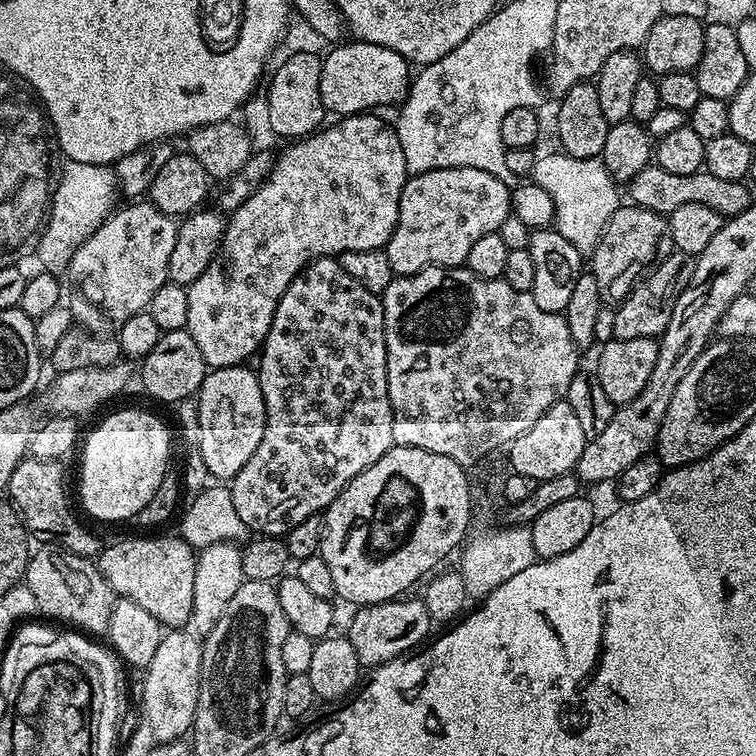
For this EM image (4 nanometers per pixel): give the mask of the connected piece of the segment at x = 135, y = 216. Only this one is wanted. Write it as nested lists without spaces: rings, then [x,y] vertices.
[[[128,202],[122,208],[113,211],[104,225],[94,230],[82,246],[78,246],[66,269],[66,277],[72,283],[72,319],[79,327],[97,334],[119,333],[126,318],[134,318],[134,314],[145,311],[158,286],[169,283],[168,267],[170,253],[174,250],[177,221],[162,214],[162,210],[155,208],[151,202]]]

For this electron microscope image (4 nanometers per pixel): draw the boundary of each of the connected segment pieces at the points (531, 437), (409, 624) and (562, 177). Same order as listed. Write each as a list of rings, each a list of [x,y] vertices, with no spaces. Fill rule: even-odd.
[[[568,399],[554,402],[554,406],[550,406],[550,410],[546,410],[546,414],[542,414],[542,418],[538,418],[538,422],[534,422],[526,434],[512,441],[507,449],[508,460],[512,463],[511,471],[526,474],[526,478],[534,478],[538,482],[546,478],[558,478],[558,474],[566,474],[575,469],[589,439],[578,423],[574,406],[570,406]]]
[[[397,598],[381,604],[366,604],[353,611],[356,613],[348,624],[346,635],[350,646],[354,646],[354,654],[358,654],[361,665],[379,666],[391,660],[401,659],[419,649],[429,639],[428,631],[434,628],[434,622],[423,599],[408,599]]]
[[[556,152],[539,155],[530,178],[534,184],[542,186],[554,202],[556,230],[569,239],[582,254],[588,254],[600,241],[606,222],[620,206],[620,190],[601,158],[576,159],[563,152]]]

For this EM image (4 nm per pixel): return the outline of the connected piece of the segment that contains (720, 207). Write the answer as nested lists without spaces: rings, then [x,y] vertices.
[[[654,162],[643,168],[634,178],[628,181],[626,191],[629,192],[631,203],[638,208],[651,212],[667,214],[678,210],[678,206],[686,206],[686,202],[698,202],[702,206],[710,206],[722,218],[737,216],[743,208],[748,207],[750,197],[743,183],[726,178],[714,178],[707,170],[694,174],[670,174],[670,170],[662,170]]]

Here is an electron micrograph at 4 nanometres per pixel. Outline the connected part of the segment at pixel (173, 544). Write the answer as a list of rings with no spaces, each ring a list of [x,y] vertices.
[[[140,534],[133,540],[120,540],[117,544],[112,544],[103,549],[98,557],[98,567],[100,573],[106,578],[106,582],[111,586],[121,600],[138,602],[138,606],[143,606],[165,629],[180,630],[189,623],[194,602],[194,576],[197,553],[179,535],[160,537],[160,534]]]

